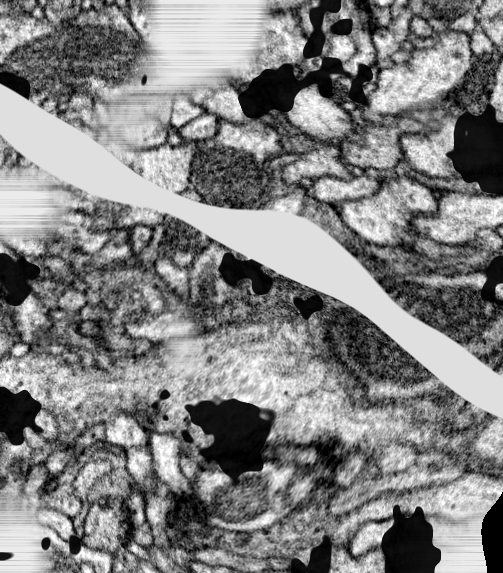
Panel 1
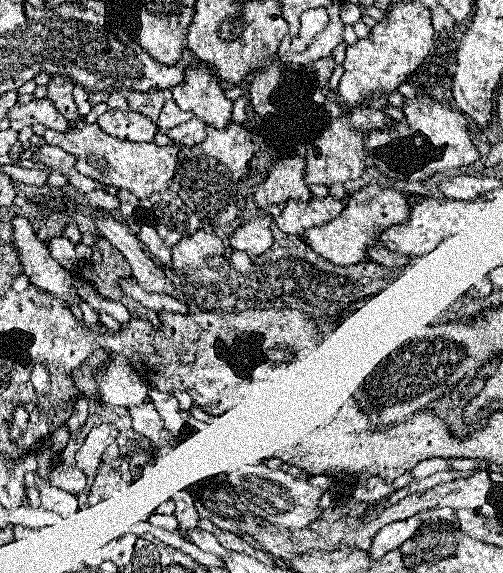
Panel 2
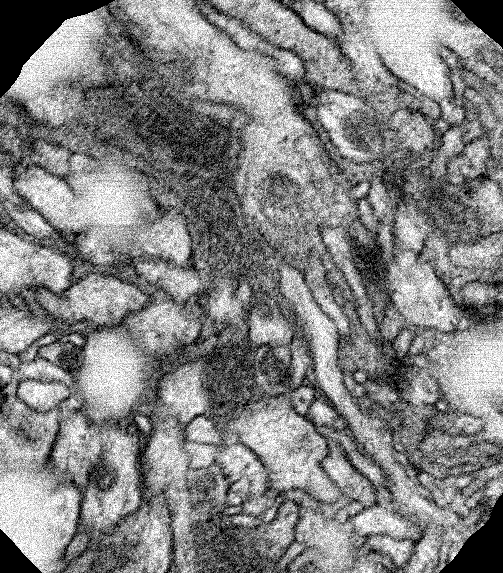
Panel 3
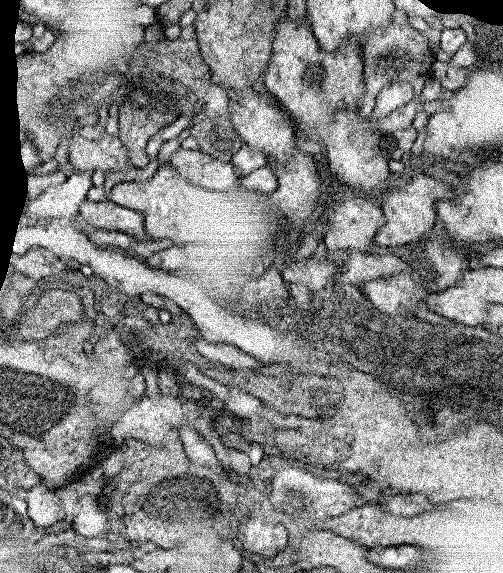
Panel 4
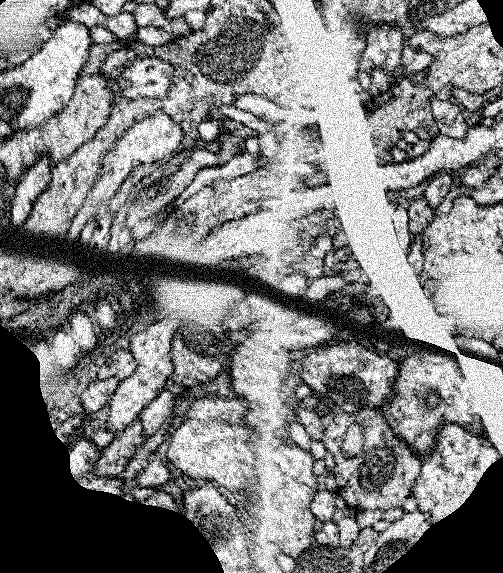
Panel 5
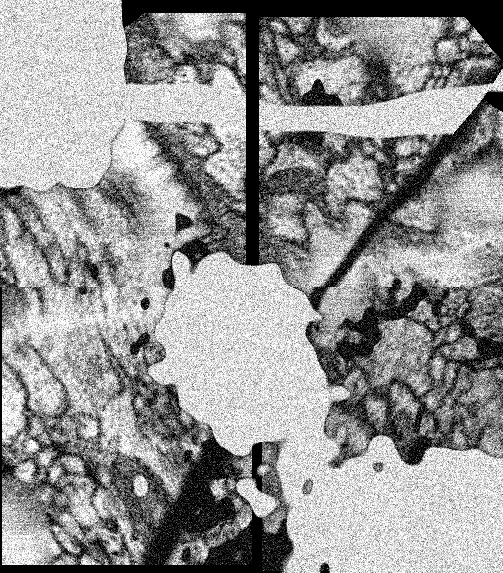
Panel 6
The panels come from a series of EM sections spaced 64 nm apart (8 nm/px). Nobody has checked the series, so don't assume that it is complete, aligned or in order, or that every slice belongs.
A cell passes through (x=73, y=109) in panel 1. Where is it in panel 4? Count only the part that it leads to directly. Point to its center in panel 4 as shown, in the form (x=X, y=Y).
(x=137, y=126)

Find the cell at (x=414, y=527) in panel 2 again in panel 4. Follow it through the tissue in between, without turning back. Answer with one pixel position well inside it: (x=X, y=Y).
(x=398, y=558)

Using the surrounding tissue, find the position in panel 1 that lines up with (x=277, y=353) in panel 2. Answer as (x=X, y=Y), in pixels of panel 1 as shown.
(x=288, y=360)

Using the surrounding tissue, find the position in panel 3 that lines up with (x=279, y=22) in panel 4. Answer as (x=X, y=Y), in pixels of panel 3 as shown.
(x=96, y=546)

